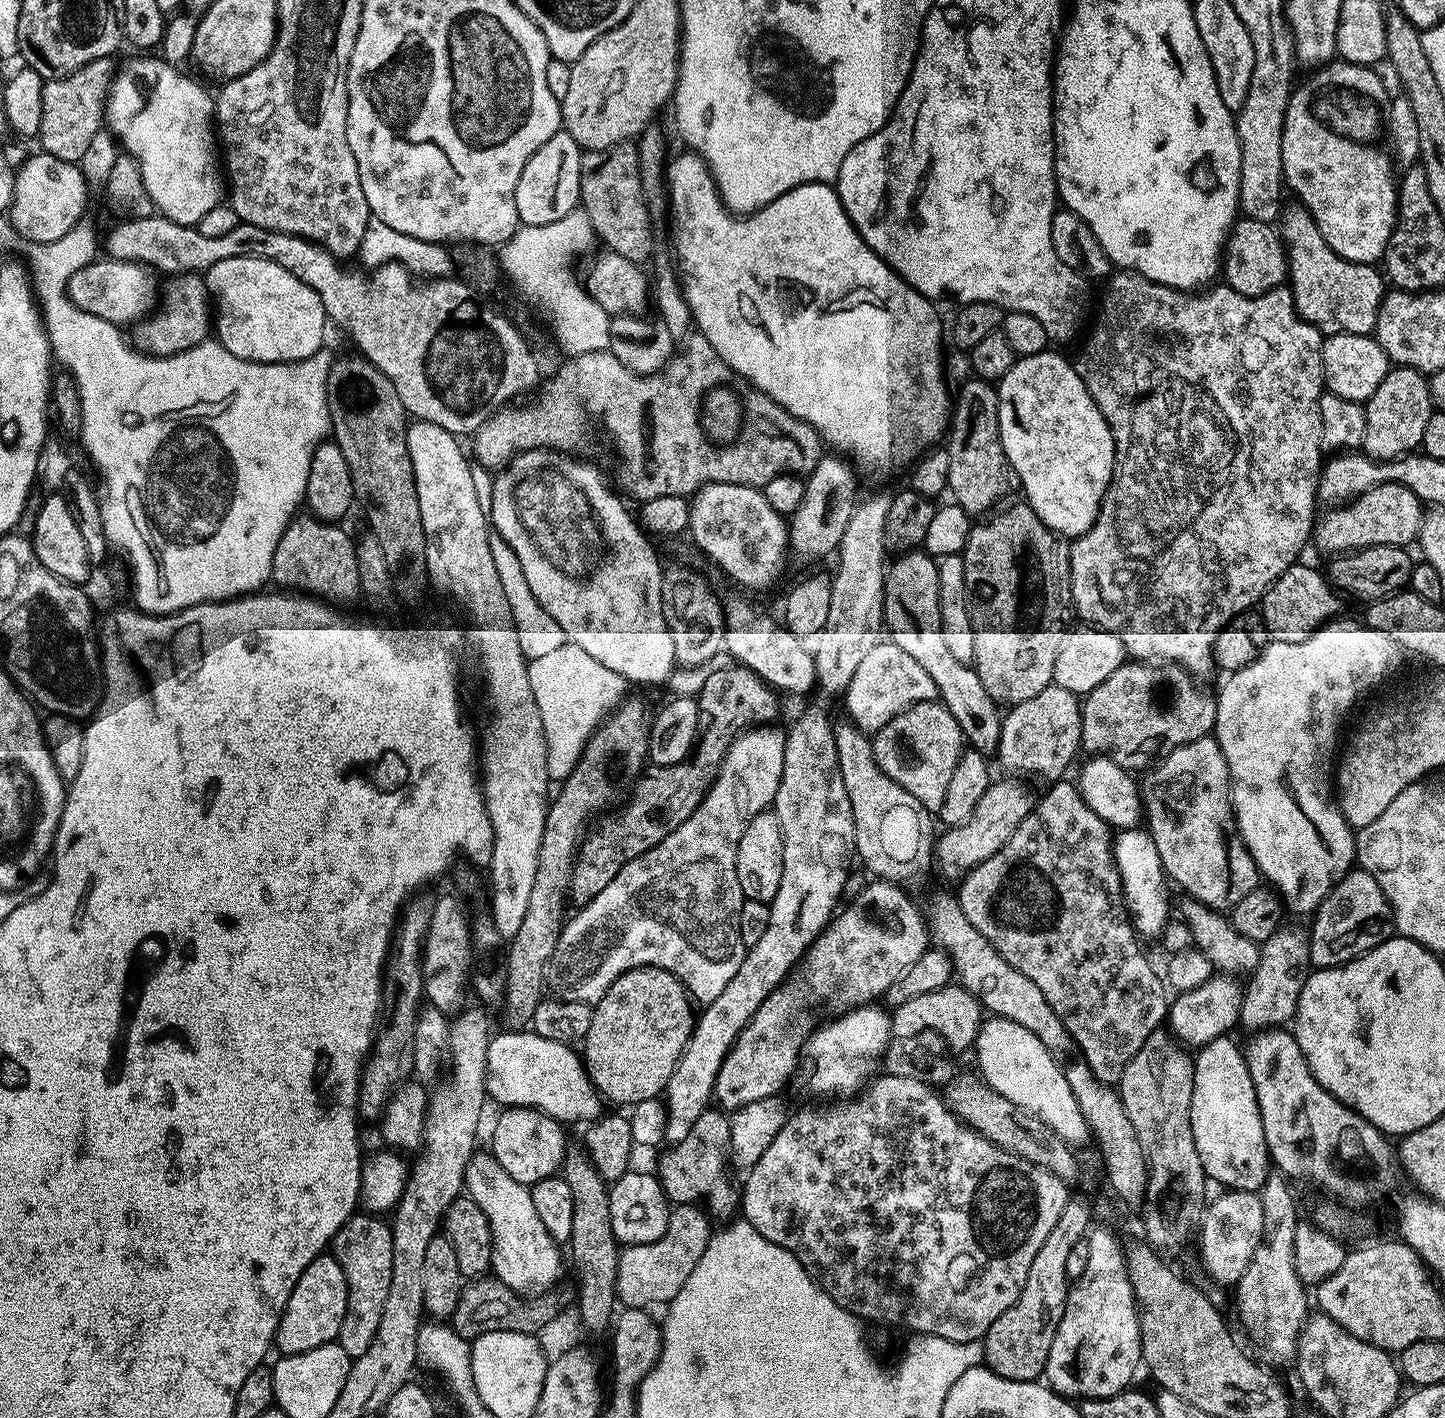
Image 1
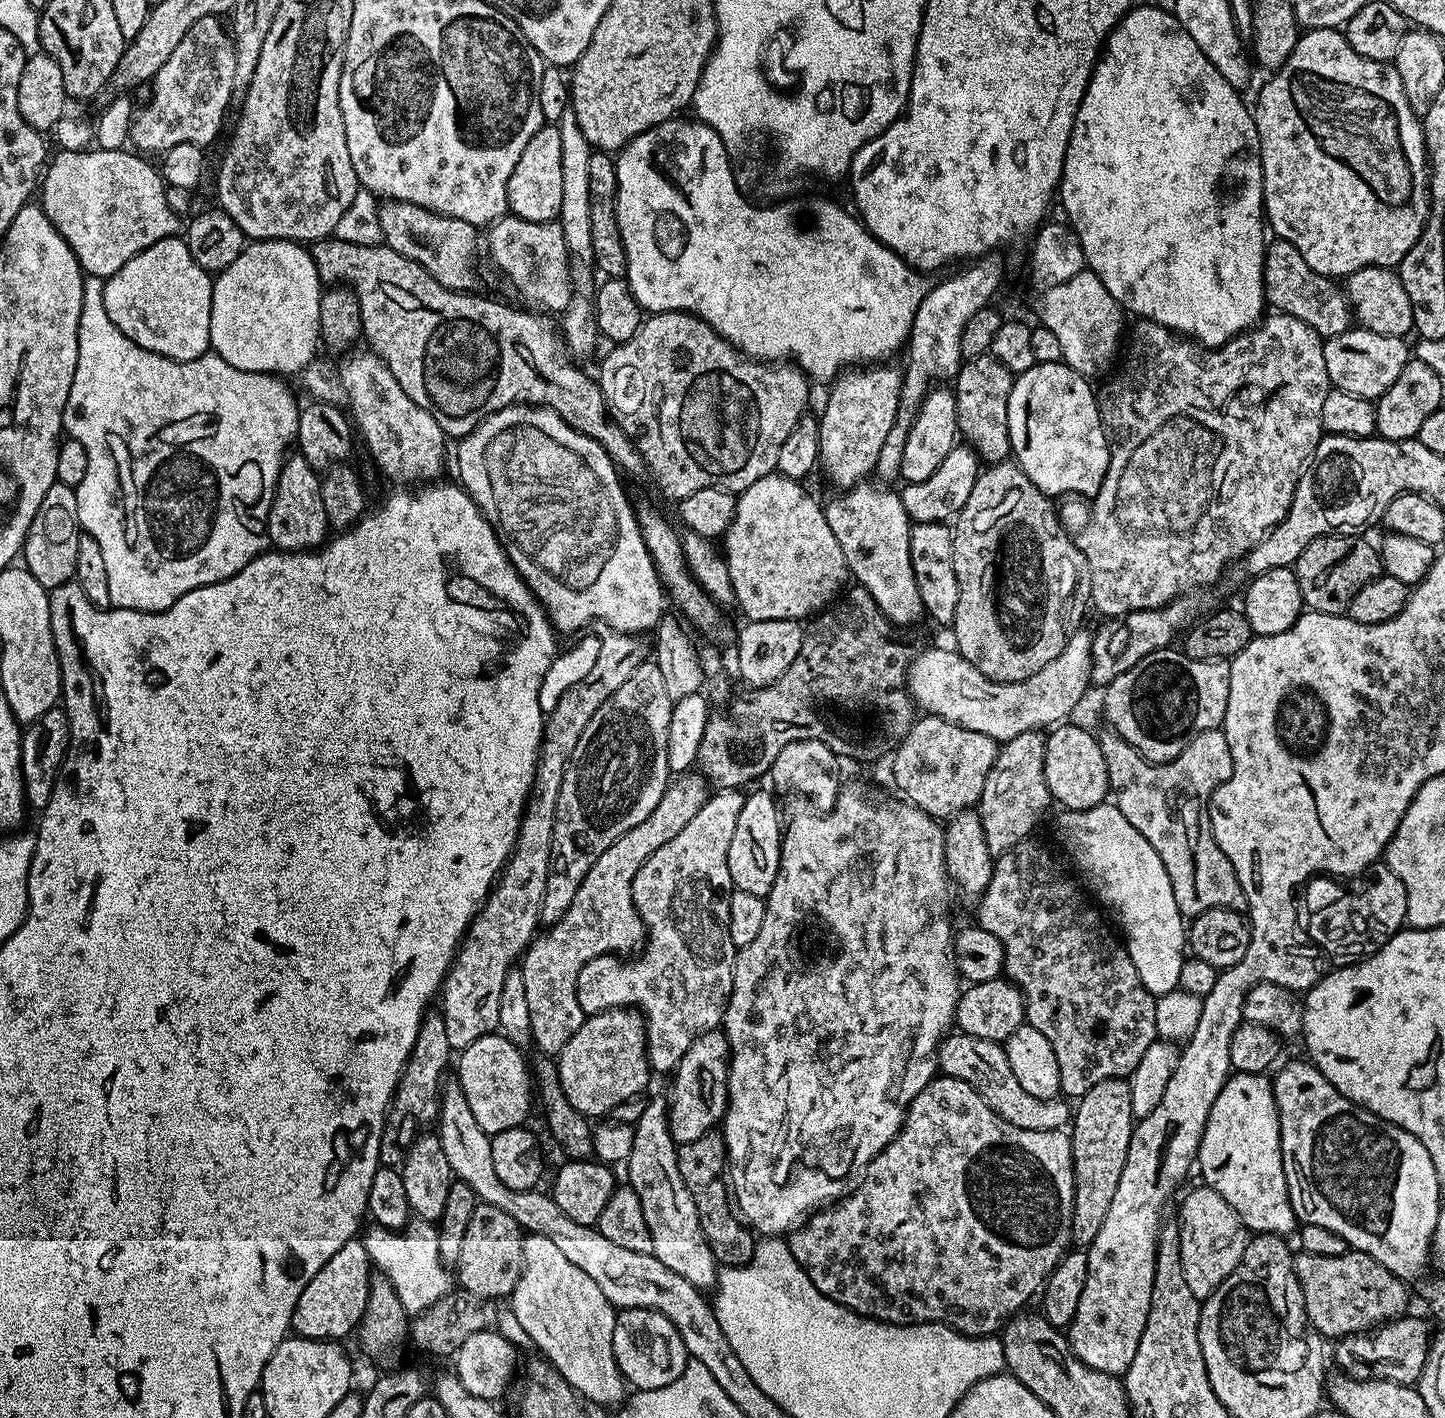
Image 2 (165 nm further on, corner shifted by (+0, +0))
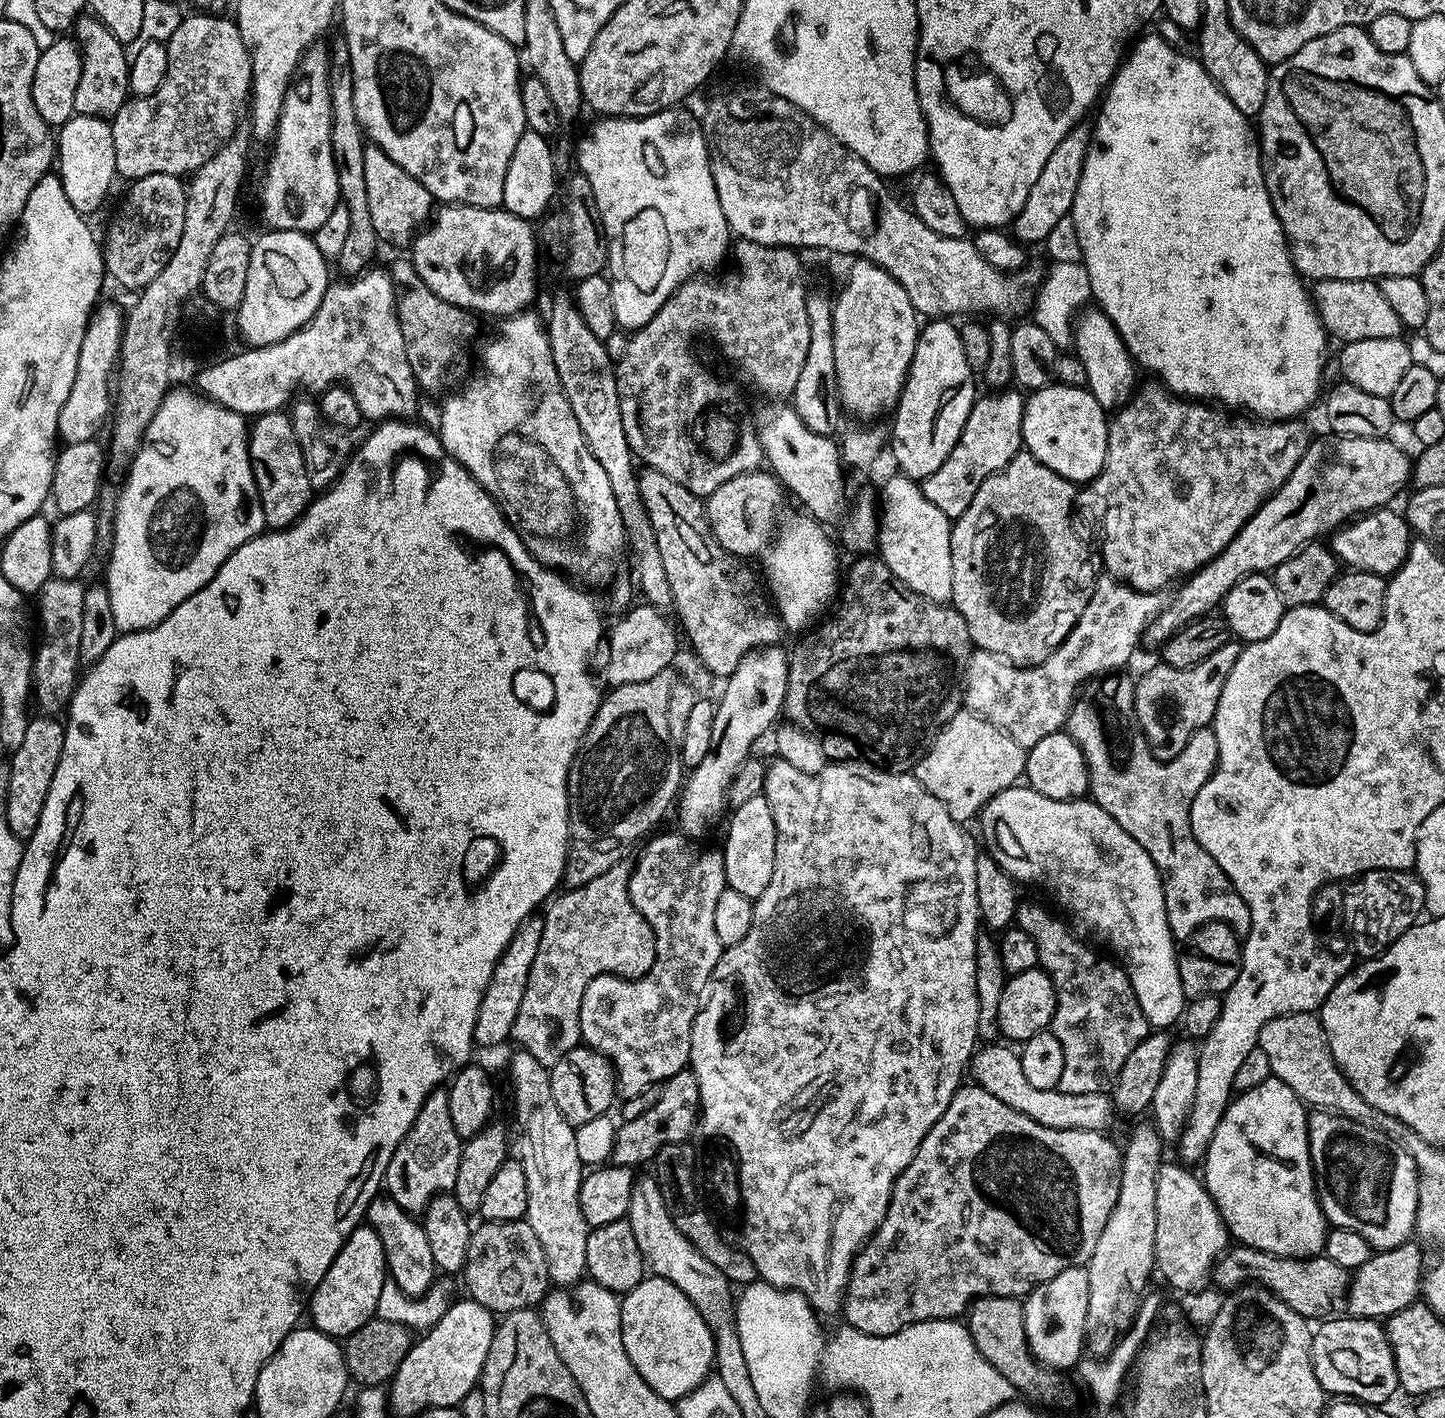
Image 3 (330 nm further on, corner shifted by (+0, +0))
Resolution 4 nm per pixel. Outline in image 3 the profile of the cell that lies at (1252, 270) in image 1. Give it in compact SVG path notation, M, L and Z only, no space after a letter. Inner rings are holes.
M1318 280L1311 285L1310 295L1324 331L1333 341L1340 340L1344 344L1362 342L1362 338L1394 338L1400 336L1402 325L1398 314L1394 314L1394 306L1386 302L1379 283L1374 280Z

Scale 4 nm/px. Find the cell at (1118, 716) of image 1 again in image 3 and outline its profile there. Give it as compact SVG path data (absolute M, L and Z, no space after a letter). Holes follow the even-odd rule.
M1229 642L1218 646L1210 658L1189 668L1175 668L1163 662L1157 668L1144 672L1135 681L1134 710L1136 724L1142 730L1144 743L1159 760L1173 760L1190 742L1198 730L1209 727L1218 710L1218 698L1222 698L1222 686L1238 662L1241 645Z

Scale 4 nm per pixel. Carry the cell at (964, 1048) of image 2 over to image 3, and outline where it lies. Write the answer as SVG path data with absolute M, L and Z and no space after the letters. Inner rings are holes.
M992 1042L979 1047L969 1061L969 1071L979 1087L994 1095L1006 1106L1026 1114L1032 1121L1048 1129L1078 1129L1091 1132L1108 1130L1116 1118L1115 1104L1109 1093L1095 1092L1094 1094L1066 1094L1060 1089L1037 1090L1026 1079L1023 1073L1019 1053L1009 1045Z

